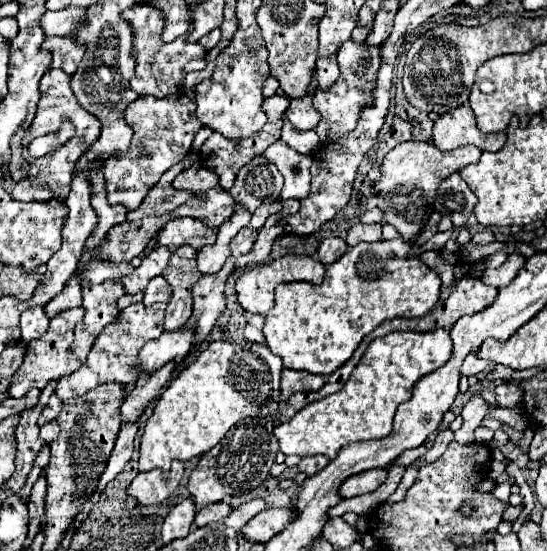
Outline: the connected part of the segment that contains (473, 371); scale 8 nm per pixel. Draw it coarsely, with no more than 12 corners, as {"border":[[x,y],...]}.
{"border":[[470,353],[460,368],[461,376],[470,377],[483,372],[489,362]]}

